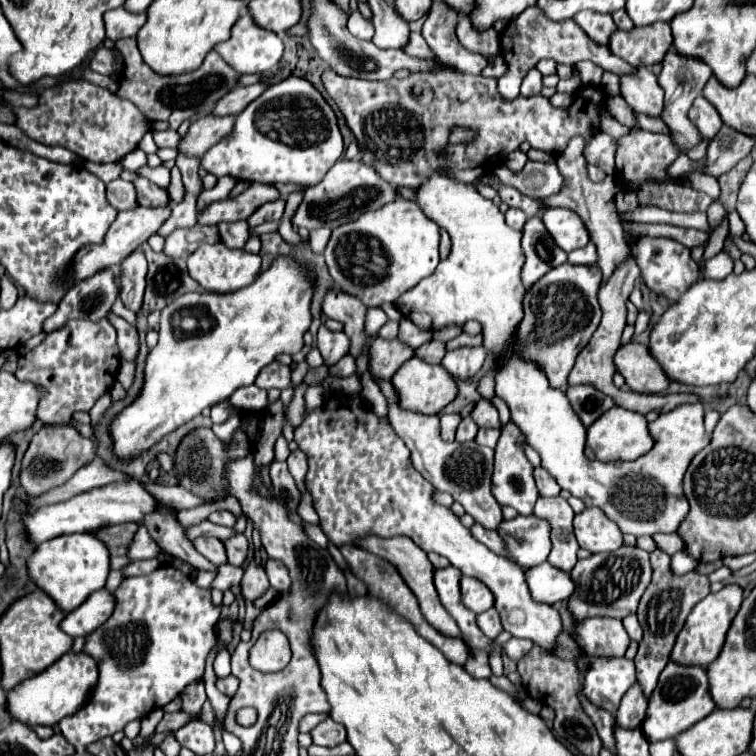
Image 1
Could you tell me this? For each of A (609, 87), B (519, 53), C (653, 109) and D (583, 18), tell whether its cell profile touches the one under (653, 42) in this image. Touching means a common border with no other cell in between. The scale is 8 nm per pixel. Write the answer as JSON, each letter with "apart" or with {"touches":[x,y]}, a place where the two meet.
{"A":"apart","B":{"touches":[620,57]},"C":{"touches":[644,65]},"D":{"touches":[610,36]}}

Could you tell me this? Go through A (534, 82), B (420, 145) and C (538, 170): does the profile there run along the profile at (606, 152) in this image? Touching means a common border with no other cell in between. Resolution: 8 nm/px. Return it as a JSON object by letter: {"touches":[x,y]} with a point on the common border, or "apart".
{"A":"apart","B":{"touches":[591,137]},"C":"apart"}

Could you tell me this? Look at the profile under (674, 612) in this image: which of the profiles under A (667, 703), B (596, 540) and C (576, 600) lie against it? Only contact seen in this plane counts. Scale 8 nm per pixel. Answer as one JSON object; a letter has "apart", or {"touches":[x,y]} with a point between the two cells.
{"A":{"touches":[657,680]},"B":"apart","C":{"touches":[648,582]}}

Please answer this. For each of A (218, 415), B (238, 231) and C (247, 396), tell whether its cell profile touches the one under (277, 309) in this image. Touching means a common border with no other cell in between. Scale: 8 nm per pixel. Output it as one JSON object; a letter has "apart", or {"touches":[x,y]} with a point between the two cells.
{"A":{"touches":[218,402]},"B":"apart","C":{"touches":[240,387]}}

